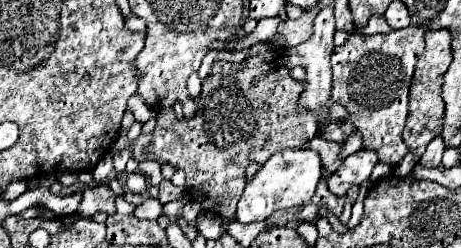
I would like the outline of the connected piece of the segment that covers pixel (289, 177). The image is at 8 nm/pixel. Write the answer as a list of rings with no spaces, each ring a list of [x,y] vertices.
[[[312,149],[278,151],[256,171],[256,175],[252,179],[248,179],[244,193],[238,201],[238,209],[236,209],[238,221],[240,223],[264,221],[266,217],[270,217],[272,213],[276,213],[280,209],[290,209],[290,207],[306,203],[316,191],[316,183],[322,175],[320,169],[322,169],[320,155]]]

